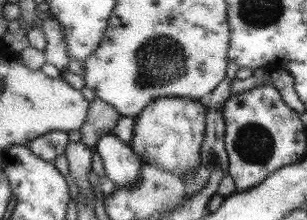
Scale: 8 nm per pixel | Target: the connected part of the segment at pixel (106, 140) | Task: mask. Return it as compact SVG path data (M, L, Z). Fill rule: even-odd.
M110 133L98 141L96 148L103 160L105 174L116 188L128 189L138 181L141 163L129 145Z

